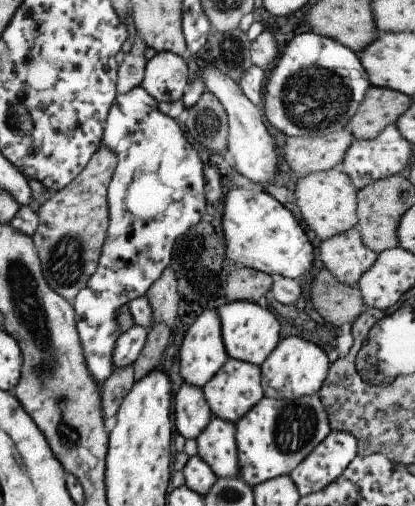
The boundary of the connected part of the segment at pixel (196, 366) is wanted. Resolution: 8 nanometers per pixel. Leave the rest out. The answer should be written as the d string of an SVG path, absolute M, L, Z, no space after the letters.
M206 307L198 314L185 332L177 352L179 375L183 382L201 389L228 358L221 339L220 319L216 308Z

